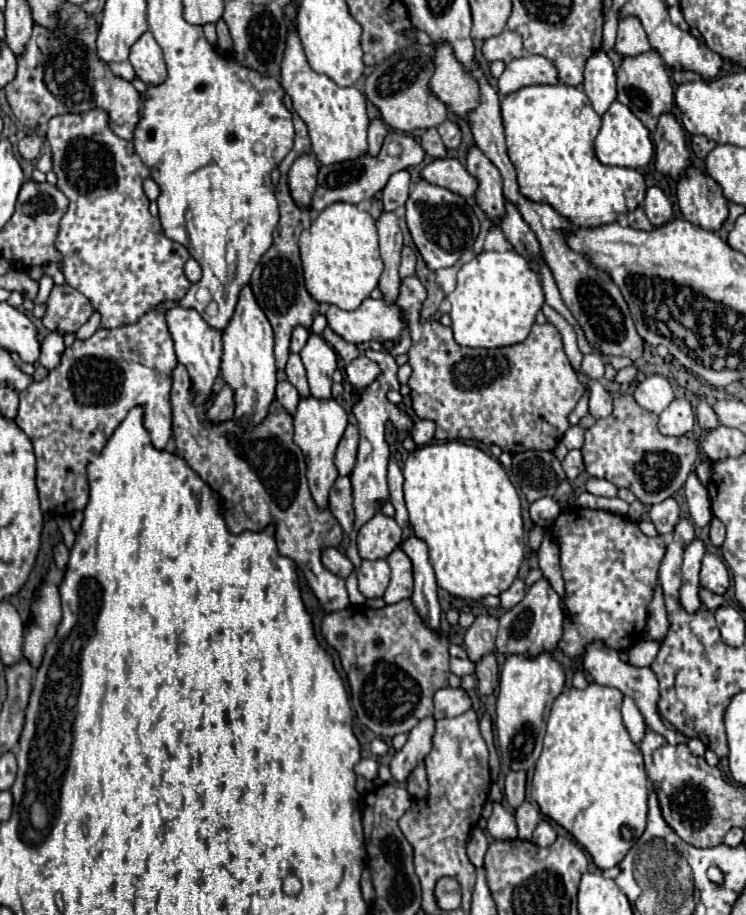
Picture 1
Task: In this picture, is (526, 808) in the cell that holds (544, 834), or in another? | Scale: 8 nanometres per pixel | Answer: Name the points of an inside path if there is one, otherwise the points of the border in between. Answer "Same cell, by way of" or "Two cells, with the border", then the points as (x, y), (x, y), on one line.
Two cells, with the border (531, 840), (531, 838), (533, 837), (534, 829), (536, 829), (536, 827), (540, 824), (540, 821), (544, 817)

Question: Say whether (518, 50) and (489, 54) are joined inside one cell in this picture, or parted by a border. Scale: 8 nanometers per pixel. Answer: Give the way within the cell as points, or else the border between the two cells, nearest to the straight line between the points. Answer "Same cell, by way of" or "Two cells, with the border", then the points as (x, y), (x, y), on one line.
Same cell, by way of (513, 48)

